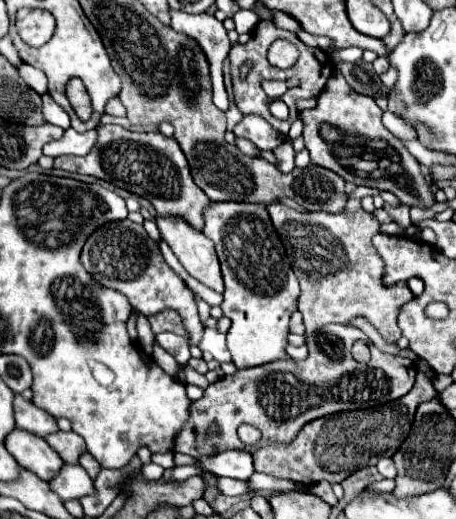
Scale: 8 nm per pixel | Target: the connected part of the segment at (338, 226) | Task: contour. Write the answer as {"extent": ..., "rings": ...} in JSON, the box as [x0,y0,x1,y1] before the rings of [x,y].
{"extent":[267,200,415,342],"rings":[[[347,200],[347,206],[337,214],[297,212],[279,202],[269,204],[267,212],[277,234],[283,236],[281,242],[301,286],[299,312],[305,320],[305,336],[311,336],[325,324],[351,324],[353,318],[361,316],[369,320],[385,340],[397,342],[401,338],[397,312],[415,296],[407,282],[393,286],[383,284],[385,264],[371,244],[371,238],[379,232],[379,222],[361,208],[359,200]]]}

